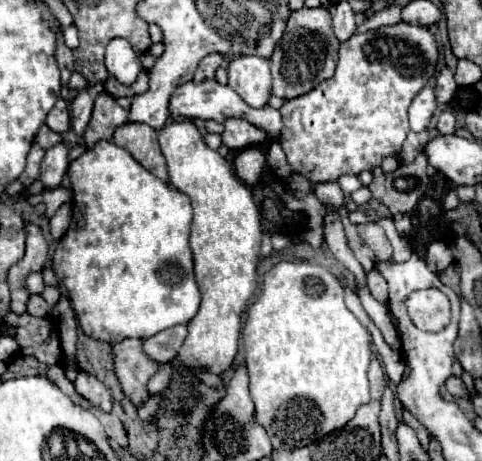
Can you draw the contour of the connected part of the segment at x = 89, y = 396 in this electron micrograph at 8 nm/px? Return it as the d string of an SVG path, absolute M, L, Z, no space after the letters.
M79 372L73 386L77 394L81 394L85 400L91 402L91 406L101 408L103 412L111 412L111 394L93 374Z

